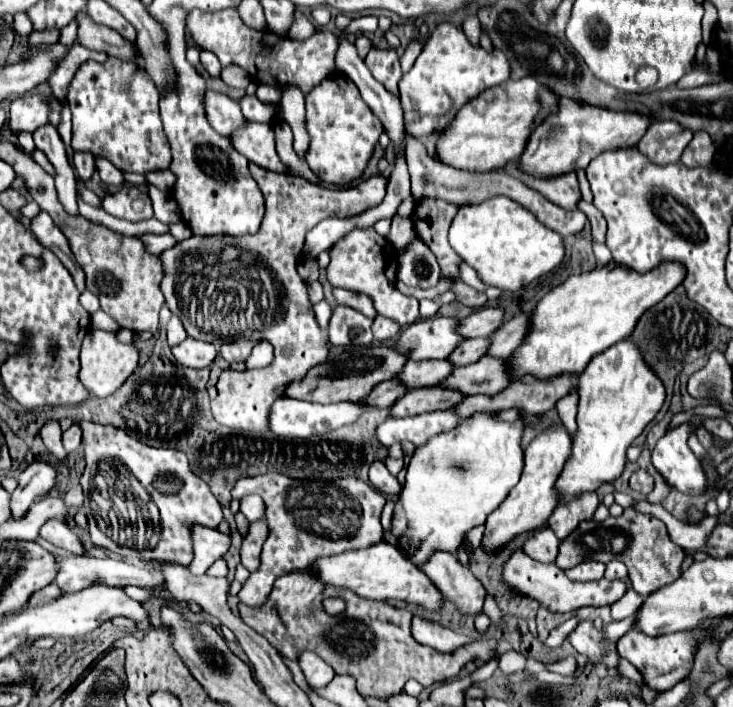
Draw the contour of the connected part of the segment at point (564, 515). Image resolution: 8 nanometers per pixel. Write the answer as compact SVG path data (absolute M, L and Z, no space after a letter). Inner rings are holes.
M591 491L591 493L585 493L585 495L579 495L577 499L571 499L567 503L561 503L553 515L547 519L547 525L555 531L555 535L559 539L565 539L571 531L575 531L575 527L585 521L585 519L591 519L591 515L595 513L599 505L599 499L597 499L597 493Z

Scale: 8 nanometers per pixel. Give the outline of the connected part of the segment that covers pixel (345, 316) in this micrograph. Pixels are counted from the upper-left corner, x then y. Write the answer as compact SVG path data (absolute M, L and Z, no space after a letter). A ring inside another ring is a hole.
M337 305L329 321L329 341L335 347L367 347L373 343L371 323L359 311Z

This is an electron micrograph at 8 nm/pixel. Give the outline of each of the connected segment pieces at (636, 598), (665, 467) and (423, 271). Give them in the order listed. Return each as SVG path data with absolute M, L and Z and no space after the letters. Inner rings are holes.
M627 579L625 583L627 583L629 591L627 591L617 603L611 605L611 617L613 617L613 621L621 621L621 619L625 619L625 617L637 613L637 611L641 609L641 603L643 603L641 595L637 595L637 593L633 591L633 587L629 585L629 579Z
M693 415L687 422L667 431L653 449L655 469L683 493L701 493L705 489L707 477L701 461L691 453L688 438L694 427L706 418Z
M413 239L407 245L397 263L397 279L409 287L419 285L421 289L429 289L439 283L439 263L429 247L425 247L425 243L421 243L419 239Z

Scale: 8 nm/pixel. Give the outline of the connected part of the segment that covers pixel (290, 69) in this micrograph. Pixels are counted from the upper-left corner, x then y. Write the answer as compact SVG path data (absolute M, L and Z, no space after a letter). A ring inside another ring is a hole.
M195 9L187 15L187 29L195 39L195 45L199 49L213 51L223 67L237 65L245 69L255 83L277 87L281 93L287 87L299 87L307 95L317 83L335 71L339 37L331 31L315 31L309 39L295 41L271 31L253 31L241 21L237 9L223 9L217 13L203 13Z

